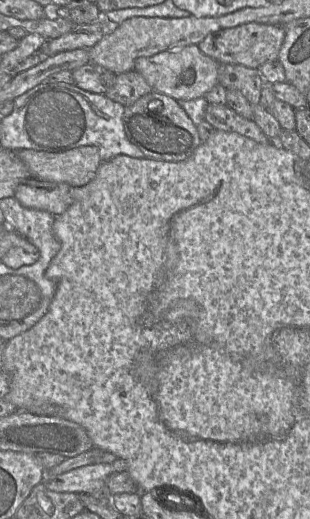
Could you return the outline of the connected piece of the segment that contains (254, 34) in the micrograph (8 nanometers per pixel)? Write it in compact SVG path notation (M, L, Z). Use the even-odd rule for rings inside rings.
M250 22L210 33L198 44L198 47L202 53L219 63L240 64L258 69L265 62L278 60L284 39L283 26Z

